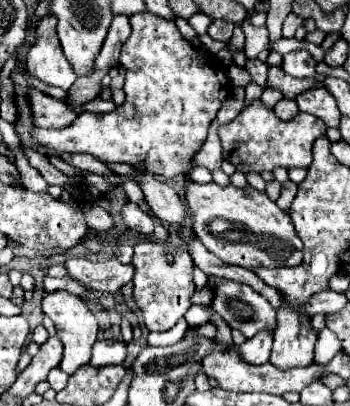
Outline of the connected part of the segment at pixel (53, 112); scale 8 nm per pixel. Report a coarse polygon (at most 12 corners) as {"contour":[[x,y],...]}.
{"contour":[[28,88],[32,120],[64,128],[76,114],[62,100]]}

